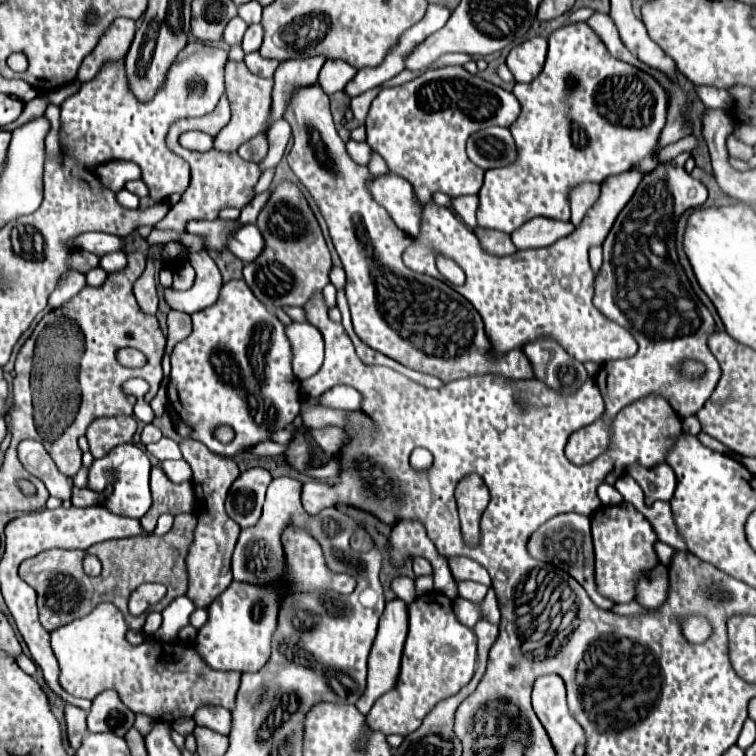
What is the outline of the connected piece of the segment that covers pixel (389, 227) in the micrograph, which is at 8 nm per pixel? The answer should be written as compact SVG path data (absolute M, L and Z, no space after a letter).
M305 87L299 89L291 105L285 113L285 119L289 121L293 129L293 149L287 155L289 167L293 173L299 177L299 181L309 189L313 199L317 201L327 227L329 235L333 239L333 245L341 257L343 269L347 273L347 301L351 307L351 319L357 337L367 343L367 347L399 361L401 365L421 371L421 373L431 373L445 383L461 379L461 377L473 377L473 375L485 375L489 371L497 371L499 377L507 381L519 381L519 379L531 379L531 365L525 357L523 351L511 351L511 355L503 355L501 361L491 359L491 347L485 337L483 321L479 313L473 309L473 305L459 295L453 287L447 283L421 275L411 271L409 267L403 265L403 251L413 243L413 239L401 231L395 221L389 217L389 213L371 199L369 185L373 183L373 175L367 171L367 167L361 167L353 163L353 159L345 151L345 141L337 135L331 111L329 111L329 95L319 87Z

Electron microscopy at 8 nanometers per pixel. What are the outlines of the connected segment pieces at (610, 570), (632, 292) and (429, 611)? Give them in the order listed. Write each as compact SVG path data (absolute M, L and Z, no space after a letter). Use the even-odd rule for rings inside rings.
M603 505L591 515L591 531L593 531L593 547L595 547L595 585L597 591L603 593L613 603L629 603L637 597L637 583L643 575L647 575L653 567L659 565L659 557L655 553L657 533L651 523L631 505Z
M659 167L651 173L647 173L637 187L633 199L627 203L627 207L619 213L617 221L613 223L607 239L603 241L603 265L595 279L595 297L593 305L611 321L625 327L635 341L639 343L639 351L631 359L619 359L605 363L599 373L595 375L595 385L601 389L601 395L605 399L605 413L595 423L575 431L565 447L567 459L575 465L585 465L597 459L607 447L611 445L611 425L615 415L629 403L649 395L649 393L661 393L667 397L671 407L677 411L681 419L697 415L697 411L705 405L705 401L711 397L713 387L719 383L721 369L717 359L711 355L707 347L709 335L715 333L715 321L713 315L707 311L707 307L695 297L693 287L681 269L677 247L675 247L675 231L677 221L687 209L697 209L705 203L707 189L701 181L693 179L683 167ZM681 359L699 359L705 363L707 373L701 379L683 379L677 373L677 365Z
M429 591L427 595L417 597L409 605L409 633L407 633L407 641L405 641L405 649L403 649L401 673L399 673L397 687L382 695L375 702L365 717L367 731L369 733L379 731L386 736L399 734L405 737L415 729L419 729L423 719L435 707L435 703L455 695L459 689L463 689L471 681L471 677L475 673L475 657L477 657L477 637L473 635L473 629L465 627L457 619L457 615L453 613L453 601L447 599L439 591Z

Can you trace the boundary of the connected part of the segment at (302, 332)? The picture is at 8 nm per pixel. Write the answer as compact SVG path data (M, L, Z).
M291 323L287 337L293 345L293 373L299 381L309 379L323 363L323 335L311 323Z

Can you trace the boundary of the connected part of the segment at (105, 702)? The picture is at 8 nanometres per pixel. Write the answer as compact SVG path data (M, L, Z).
M103 691L93 699L87 715L87 727L91 733L113 731L115 735L125 735L135 723L135 713L119 699L117 691Z

